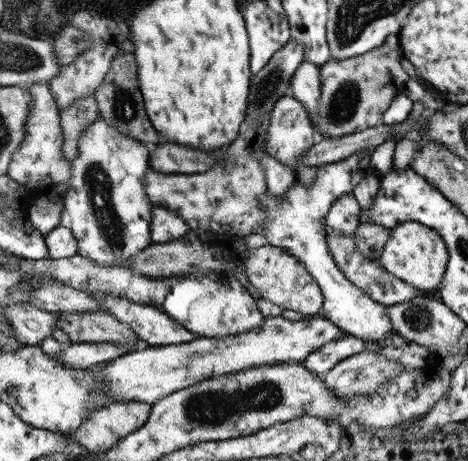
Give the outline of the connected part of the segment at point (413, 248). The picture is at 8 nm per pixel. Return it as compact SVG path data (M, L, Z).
M406 221L390 229L390 237L378 258L384 270L422 290L438 288L447 269L449 252L443 238L419 222Z

